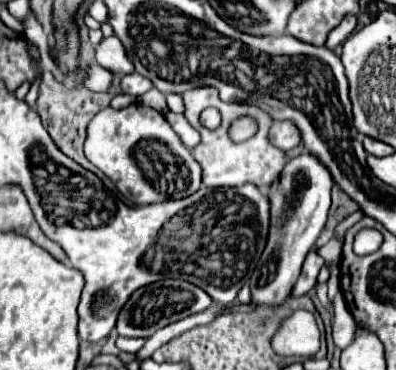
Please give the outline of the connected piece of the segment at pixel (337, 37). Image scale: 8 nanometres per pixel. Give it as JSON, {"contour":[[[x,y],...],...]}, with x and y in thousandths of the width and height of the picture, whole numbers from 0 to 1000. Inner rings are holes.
{"contour":[[[871,46],[871,57],[866,57],[861,68],[851,68],[851,73],[831,89],[821,127],[846,132],[856,116],[866,116],[866,111],[896,84],[896,68],[902,68],[902,46]]]}

